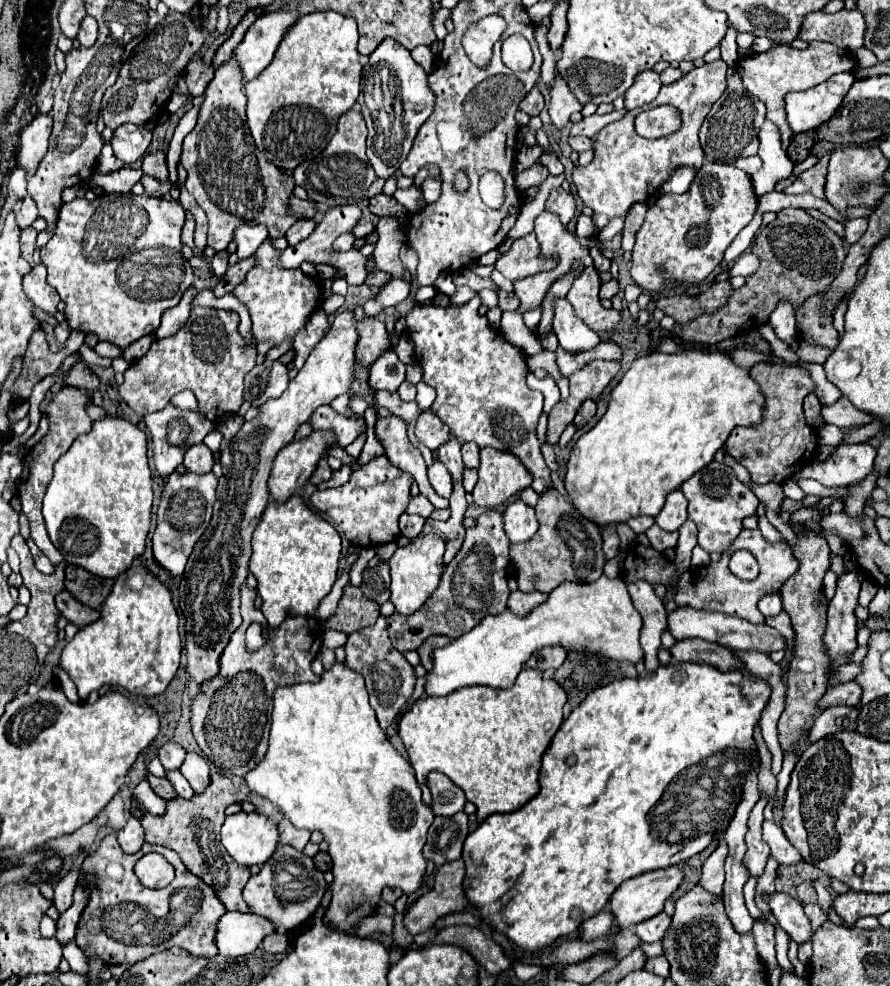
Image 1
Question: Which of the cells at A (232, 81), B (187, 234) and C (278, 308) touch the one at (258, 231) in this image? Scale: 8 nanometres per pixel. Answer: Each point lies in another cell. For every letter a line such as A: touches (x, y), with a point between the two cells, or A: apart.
A: touches (251, 224)
B: apart
C: touches (259, 246)

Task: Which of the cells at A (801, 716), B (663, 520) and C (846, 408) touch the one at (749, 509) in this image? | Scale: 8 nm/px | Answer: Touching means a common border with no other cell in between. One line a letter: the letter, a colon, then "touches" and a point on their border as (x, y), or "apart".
A: touches (753, 494)
B: touches (686, 500)
C: apart

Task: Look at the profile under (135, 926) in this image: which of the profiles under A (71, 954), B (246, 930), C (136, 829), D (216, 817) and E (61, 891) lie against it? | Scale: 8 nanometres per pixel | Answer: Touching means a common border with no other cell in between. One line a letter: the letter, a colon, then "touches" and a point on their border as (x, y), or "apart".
A: touches (81, 948)
B: touches (215, 933)
C: touches (126, 851)
D: touches (191, 872)
E: touches (79, 866)

